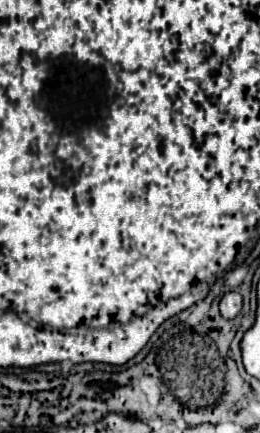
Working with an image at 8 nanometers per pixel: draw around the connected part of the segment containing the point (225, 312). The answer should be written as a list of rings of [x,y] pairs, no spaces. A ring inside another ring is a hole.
[[[229,292],[229,294],[225,294],[221,298],[219,306],[221,306],[221,316],[227,318],[227,320],[231,320],[231,318],[235,318],[241,312],[243,300],[241,300],[241,296],[237,292]]]

